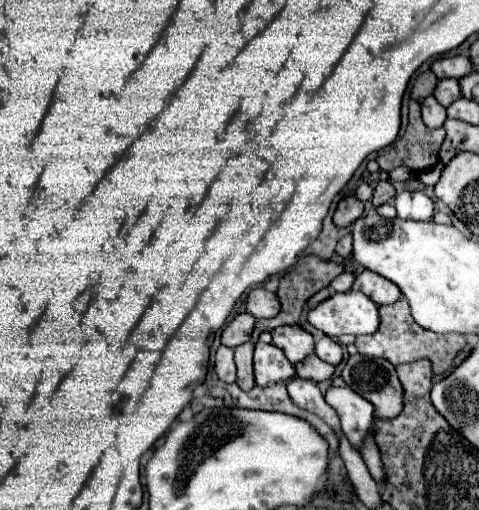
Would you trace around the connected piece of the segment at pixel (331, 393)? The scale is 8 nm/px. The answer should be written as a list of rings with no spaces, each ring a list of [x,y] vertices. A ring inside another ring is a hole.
[[[330,387],[326,391],[326,401],[338,413],[342,431],[350,445],[360,451],[362,441],[366,441],[366,435],[374,423],[374,405],[350,387]]]

